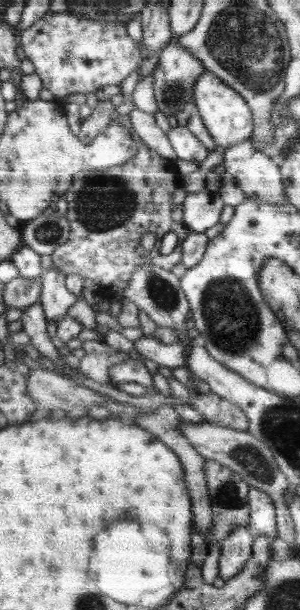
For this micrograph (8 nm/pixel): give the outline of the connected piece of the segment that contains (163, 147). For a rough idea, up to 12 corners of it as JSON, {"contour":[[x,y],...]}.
{"contour":[[135,109],[128,115],[134,134],[166,160],[177,159],[154,115]]}

